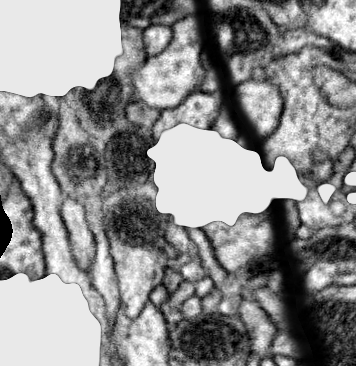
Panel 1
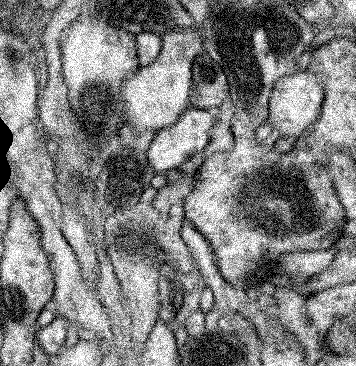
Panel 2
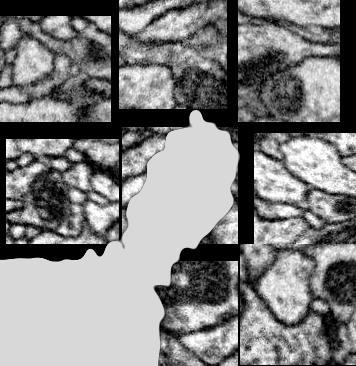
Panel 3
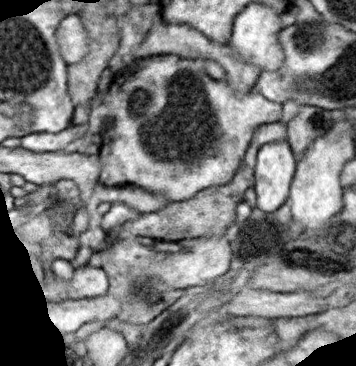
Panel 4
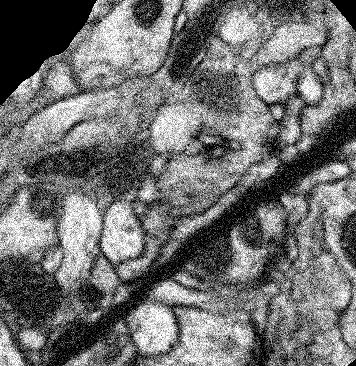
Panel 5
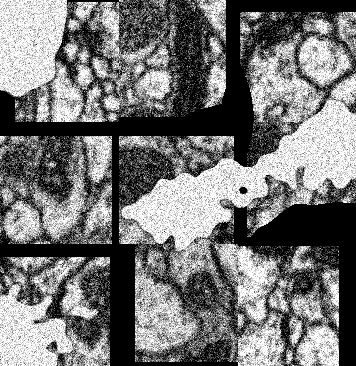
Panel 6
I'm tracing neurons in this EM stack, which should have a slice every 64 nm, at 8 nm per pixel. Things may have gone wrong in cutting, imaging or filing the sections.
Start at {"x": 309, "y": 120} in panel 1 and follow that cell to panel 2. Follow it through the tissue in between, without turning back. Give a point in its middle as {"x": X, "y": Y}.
{"x": 250, "y": 200}

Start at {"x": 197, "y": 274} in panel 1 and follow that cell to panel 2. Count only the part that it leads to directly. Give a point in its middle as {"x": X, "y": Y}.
{"x": 182, "y": 282}

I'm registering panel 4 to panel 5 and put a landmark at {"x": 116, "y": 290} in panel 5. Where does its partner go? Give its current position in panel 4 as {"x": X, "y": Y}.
{"x": 295, "y": 119}

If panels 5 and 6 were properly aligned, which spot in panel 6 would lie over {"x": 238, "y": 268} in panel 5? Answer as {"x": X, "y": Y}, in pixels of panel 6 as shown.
{"x": 70, "y": 293}

